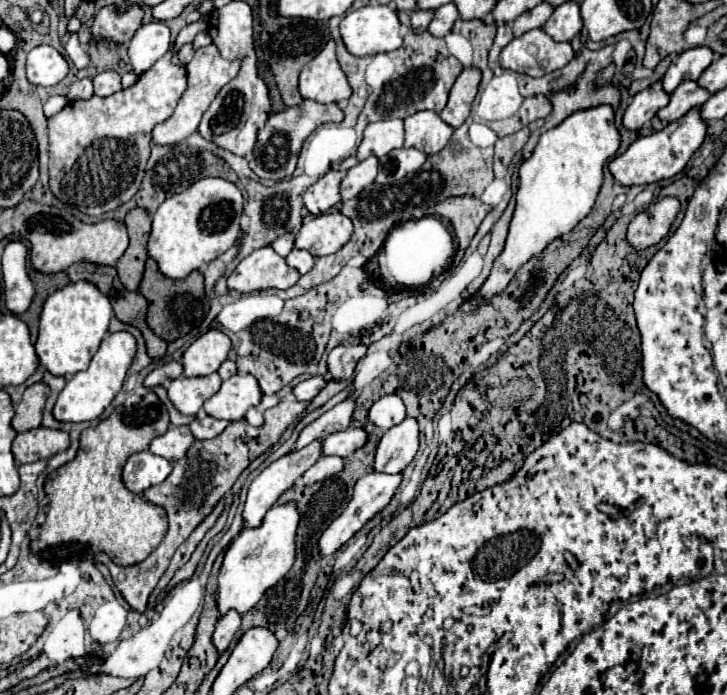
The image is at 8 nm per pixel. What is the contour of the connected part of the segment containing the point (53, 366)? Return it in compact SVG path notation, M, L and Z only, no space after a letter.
M90 281L68 283L54 291L40 315L40 333L36 341L36 355L40 363L54 375L72 377L74 373L88 367L90 359L98 351L100 341L108 333L108 323L112 317L110 299L100 293L100 289Z

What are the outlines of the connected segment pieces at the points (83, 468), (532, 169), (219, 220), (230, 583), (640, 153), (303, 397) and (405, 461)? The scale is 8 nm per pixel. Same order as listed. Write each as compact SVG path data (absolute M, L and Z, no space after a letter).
M148 393L138 405L134 407L116 407L110 417L100 421L96 427L86 427L80 435L80 449L74 461L64 463L56 471L52 471L44 483L44 491L50 499L48 503L48 513L46 521L40 527L38 537L30 543L32 555L38 557L40 561L48 561L52 565L60 565L64 561L72 559L86 559L88 553L100 553L104 551L116 565L134 565L144 561L164 539L168 531L168 519L166 511L154 503L144 501L140 495L128 491L122 483L122 467L126 459L138 451L148 449L148 443L156 437L162 435L170 425L168 411L162 405L162 401L154 395Z
M600 105L594 109L586 109L586 111L576 111L568 119L564 119L558 127L540 135L540 141L536 149L532 151L532 157L528 157L520 165L520 171L518 171L520 187L516 191L516 211L512 217L512 225L510 225L504 251L496 257L490 277L484 281L480 291L474 295L474 303L490 301L496 295L500 295L508 287L508 283L514 279L516 271L526 261L530 261L532 257L538 257L554 239L570 233L578 225L578 221L590 213L596 201L598 189L602 185L602 167L618 151L618 147L620 147L620 133L614 127L614 111L608 105Z
M206 177L196 181L190 189L168 197L154 213L148 255L156 259L158 269L166 277L188 277L194 269L200 269L204 263L210 263L236 243L242 233L242 207L244 197L234 183L218 177Z
M294 503L288 505L272 505L266 513L264 521L256 529L242 529L240 535L230 543L224 563L218 575L218 611L226 615L230 609L236 609L240 615L248 613L260 597L276 585L294 563L294 539L298 527L298 511Z
M692 109L682 119L668 123L662 131L654 131L646 137L636 139L622 155L618 155L610 161L608 169L614 177L614 181L624 187L648 185L648 183L658 183L662 179L670 179L686 167L690 157L702 145L704 135L706 135L706 123L700 119L700 109Z
M314 375L314 377L308 377L306 381L298 383L298 385L294 387L294 393L296 393L296 397L298 397L300 401L312 401L312 399L320 393L320 389L322 389L324 385L326 385L326 377Z
M406 417L400 425L388 429L378 443L374 471L404 473L418 451L418 423Z

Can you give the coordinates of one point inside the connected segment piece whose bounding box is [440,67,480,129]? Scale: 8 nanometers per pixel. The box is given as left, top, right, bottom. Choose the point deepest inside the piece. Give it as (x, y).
(464, 90)

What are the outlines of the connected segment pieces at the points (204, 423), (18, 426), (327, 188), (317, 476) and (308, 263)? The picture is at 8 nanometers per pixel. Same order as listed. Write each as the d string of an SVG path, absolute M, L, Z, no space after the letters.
M198 415L192 423L190 423L190 431L196 439L212 439L218 433L222 433L226 429L228 421L224 419L214 419L210 415Z
M34 383L24 391L20 405L16 407L16 415L12 419L12 427L22 433L42 425L42 411L46 405L46 397L50 387L46 383Z
M330 169L326 175L322 175L314 185L310 185L304 193L304 205L312 215L324 215L330 211L336 203L340 203L340 181L344 179L344 171Z
M320 457L320 459L302 475L302 481L304 481L304 485L312 485L312 483L316 483L316 481L322 481L322 479L326 479L326 477L336 475L342 467L344 467L344 459L340 459L340 457Z
M292 249L292 251L290 251L290 255L286 257L286 263L288 263L290 267L298 269L298 271L300 271L300 275L304 275L304 273L308 273L308 271L312 269L312 265L314 265L314 257L312 257L308 251Z

